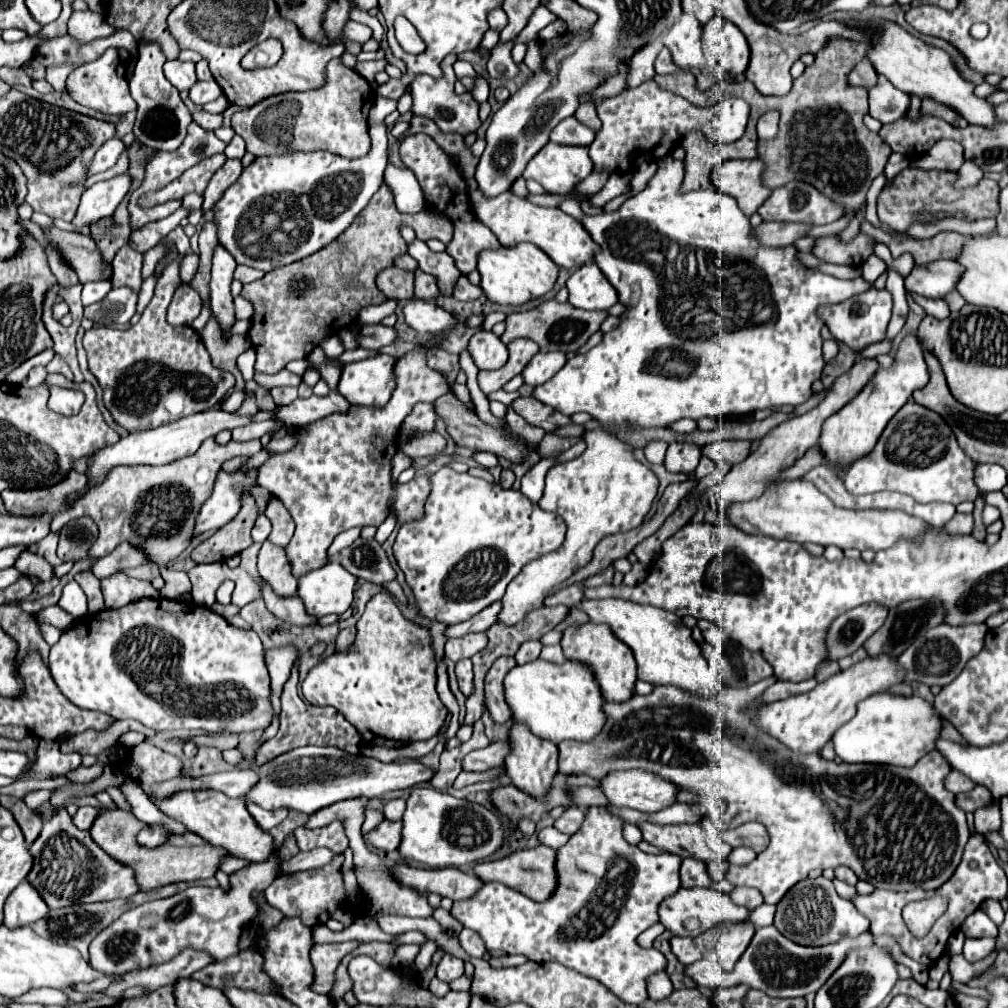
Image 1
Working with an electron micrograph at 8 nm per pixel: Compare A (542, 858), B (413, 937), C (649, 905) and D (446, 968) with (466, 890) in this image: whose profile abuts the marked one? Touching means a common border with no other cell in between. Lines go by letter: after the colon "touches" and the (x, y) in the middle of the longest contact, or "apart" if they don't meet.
A: touches (476, 876)
B: apart
C: touches (471, 895)
D: apart

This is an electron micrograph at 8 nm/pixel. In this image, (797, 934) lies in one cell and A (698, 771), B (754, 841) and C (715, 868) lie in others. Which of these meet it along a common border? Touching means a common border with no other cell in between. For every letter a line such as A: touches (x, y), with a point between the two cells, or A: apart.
A: touches (790, 888)
B: apart
C: apart

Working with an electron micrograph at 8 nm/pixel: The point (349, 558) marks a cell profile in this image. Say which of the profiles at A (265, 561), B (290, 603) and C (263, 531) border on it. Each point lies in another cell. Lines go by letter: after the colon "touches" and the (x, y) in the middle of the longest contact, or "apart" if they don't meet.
A: apart
B: apart
C: apart

